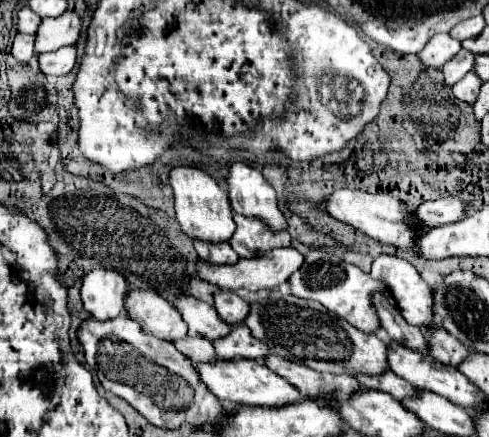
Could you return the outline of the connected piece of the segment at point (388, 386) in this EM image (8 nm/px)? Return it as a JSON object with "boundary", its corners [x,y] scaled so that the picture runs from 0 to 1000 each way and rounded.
{"boundary":[[[798,844],[785,849],[785,858],[773,858],[773,863],[761,863],[761,867],[753,867],[748,858],[728,858],[728,867],[740,886],[798,899],[806,913],[826,913],[826,908],[851,904],[851,890],[834,872],[826,872],[822,863],[806,858]]]}

